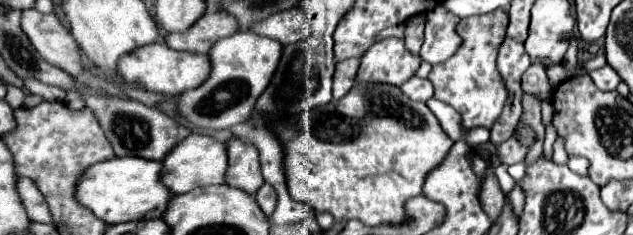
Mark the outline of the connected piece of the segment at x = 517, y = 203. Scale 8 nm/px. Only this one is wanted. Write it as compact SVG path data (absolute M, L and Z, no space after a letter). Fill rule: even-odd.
M518 184L508 193L508 198L514 211L516 211L516 215L520 215L522 207L524 207L524 193Z

